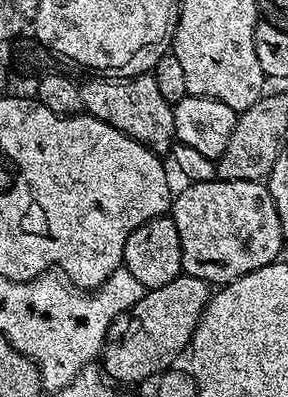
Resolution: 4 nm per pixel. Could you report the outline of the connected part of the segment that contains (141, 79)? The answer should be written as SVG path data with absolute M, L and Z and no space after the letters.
M133 74L130 80L125 78L97 78L80 85L81 107L88 115L99 118L115 130L135 138L143 146L153 152L165 154L175 143L175 118L173 105L159 94L159 86L155 86L152 74Z

